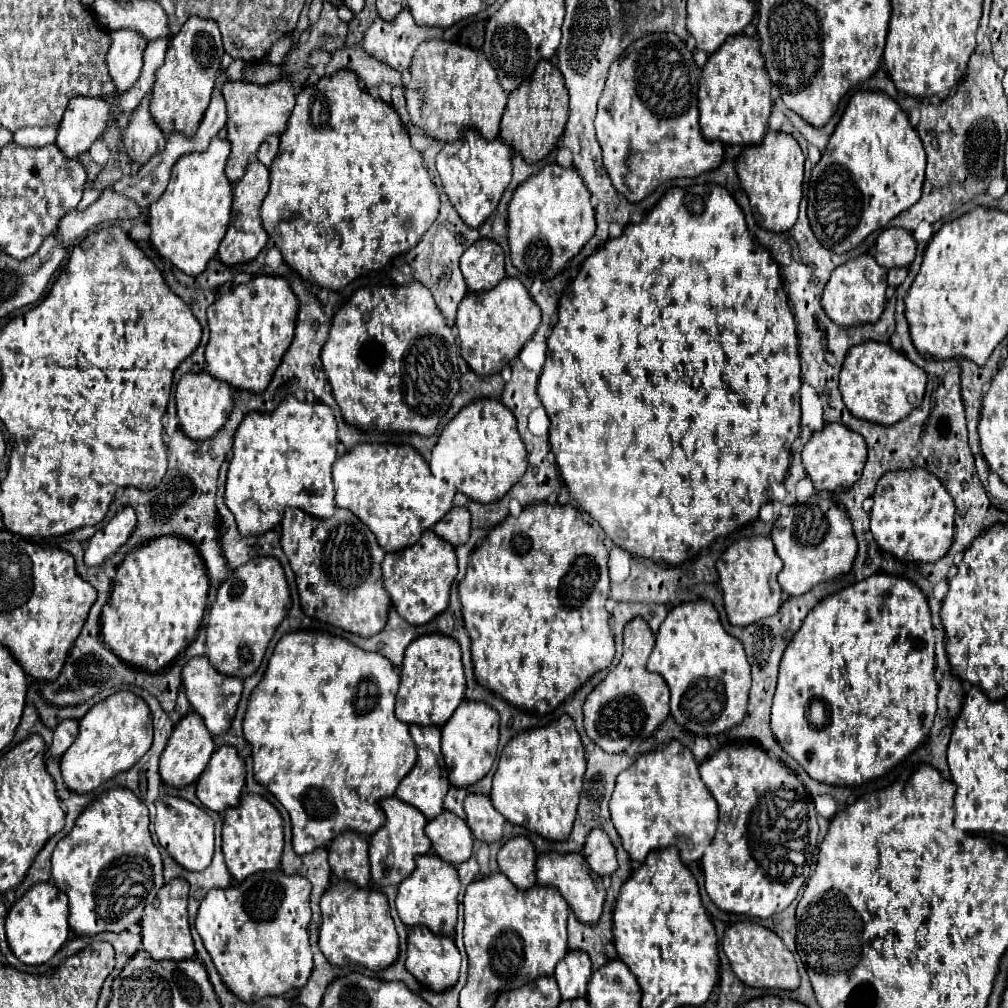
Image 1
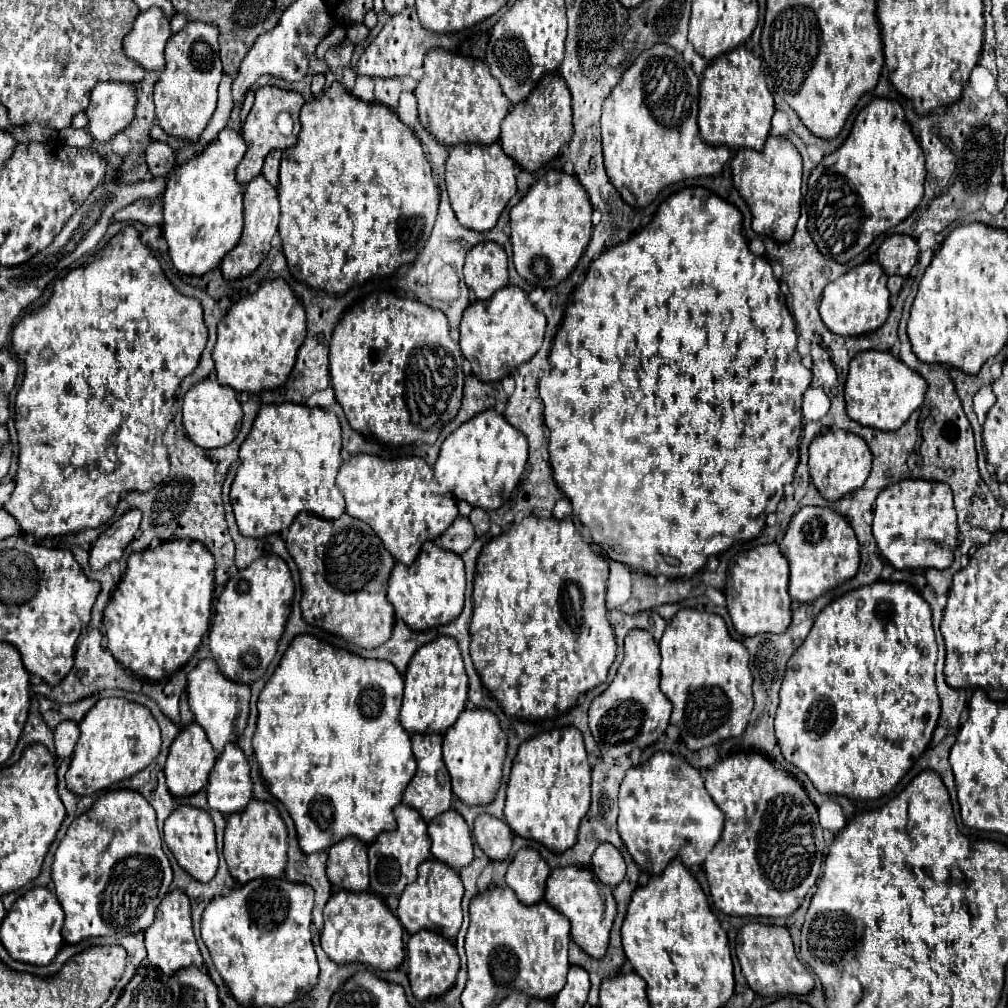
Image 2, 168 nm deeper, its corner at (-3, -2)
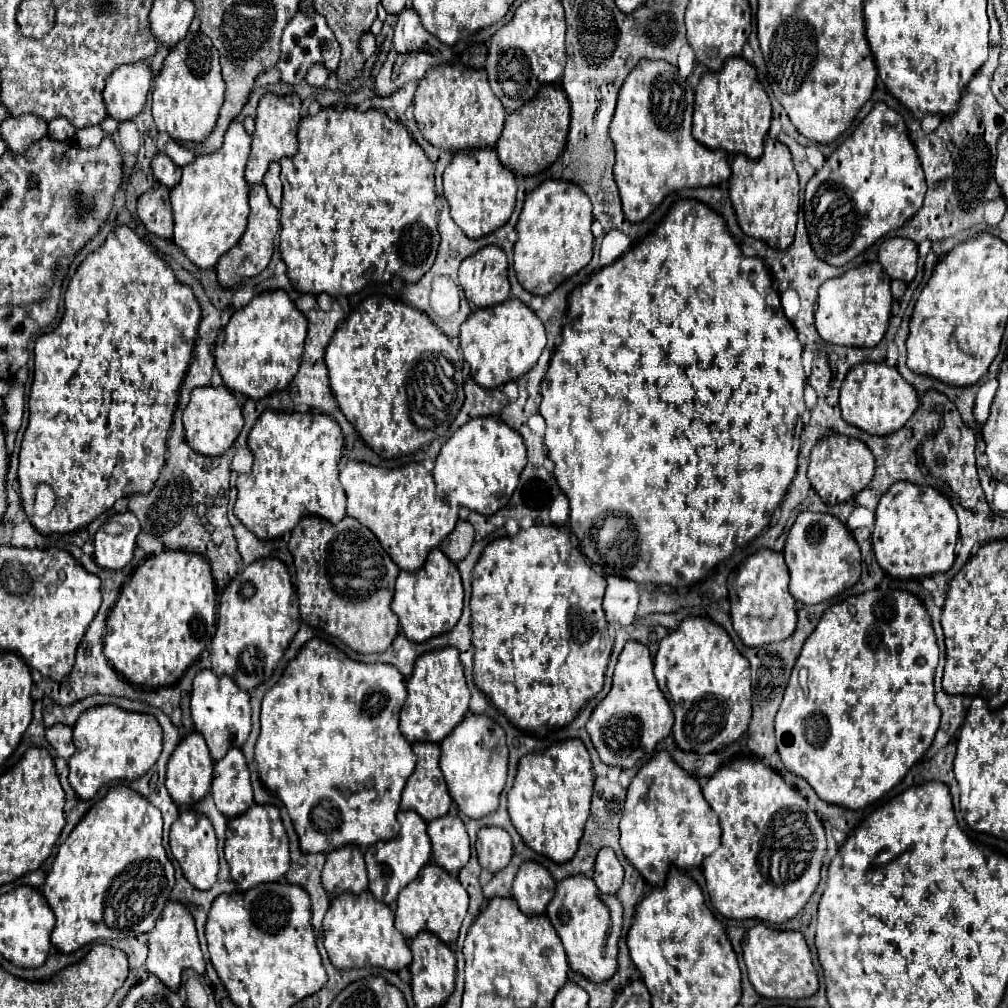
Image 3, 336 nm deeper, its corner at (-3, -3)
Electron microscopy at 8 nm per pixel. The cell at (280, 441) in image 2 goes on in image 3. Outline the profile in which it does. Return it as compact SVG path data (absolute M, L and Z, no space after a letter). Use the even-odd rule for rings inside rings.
M266 410L254 424L248 446L254 454L252 472L240 474L236 480L238 498L234 504L236 518L258 536L258 540L272 540L290 532L302 516L320 516L336 524L346 516L346 494L338 480L338 460L342 456L342 430L334 418L322 412L276 412Z

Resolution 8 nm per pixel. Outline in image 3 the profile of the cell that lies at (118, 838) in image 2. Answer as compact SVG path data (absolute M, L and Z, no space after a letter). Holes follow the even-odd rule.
M114 786L114 788L110 788L106 792L106 796L100 802L96 802L82 816L82 820L74 826L74 830L70 832L70 836L58 846L58 854L56 854L56 858L52 862L52 870L46 876L42 894L48 900L50 908L54 910L54 916L56 916L56 928L52 932L52 944L60 952L70 954L70 952L78 950L80 946L96 942L96 940L122 940L122 938L130 938L130 936L136 936L136 934L142 934L142 932L150 932L154 928L154 920L160 916L164 904L170 900L172 888L174 888L174 868L172 868L172 862L168 860L166 850L162 846L162 814L160 814L160 810L156 806L152 806L144 796L140 796L138 792L134 792L132 788L128 788L128 786Z

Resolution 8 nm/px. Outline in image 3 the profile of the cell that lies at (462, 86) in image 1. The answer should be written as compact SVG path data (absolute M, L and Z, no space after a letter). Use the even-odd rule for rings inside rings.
M440 64L426 72L418 82L416 100L414 100L414 118L422 136L450 152L462 148L492 148L496 146L502 126L504 126L506 108L494 96L484 68L466 68L462 64Z

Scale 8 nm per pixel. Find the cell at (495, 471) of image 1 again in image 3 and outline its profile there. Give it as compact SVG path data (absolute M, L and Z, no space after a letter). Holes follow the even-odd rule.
M484 416L470 420L452 438L442 446L434 462L434 482L440 492L458 500L460 506L466 506L480 514L496 514L502 510L512 492L516 490L520 472L526 466L526 446L518 432L502 424L500 418Z

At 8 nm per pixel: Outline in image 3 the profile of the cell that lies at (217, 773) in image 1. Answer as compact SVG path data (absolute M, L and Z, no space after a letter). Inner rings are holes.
M230 748L230 752L214 764L212 796L216 808L226 818L240 816L246 808L250 808L250 804L254 804L250 772L240 748Z

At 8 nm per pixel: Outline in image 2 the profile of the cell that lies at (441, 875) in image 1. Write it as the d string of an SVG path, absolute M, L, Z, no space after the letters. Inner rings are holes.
M428 859L418 867L418 879L402 891L396 915L410 935L420 929L428 929L438 931L438 935L454 941L462 925L462 895L464 887L458 879L458 873L436 859Z

